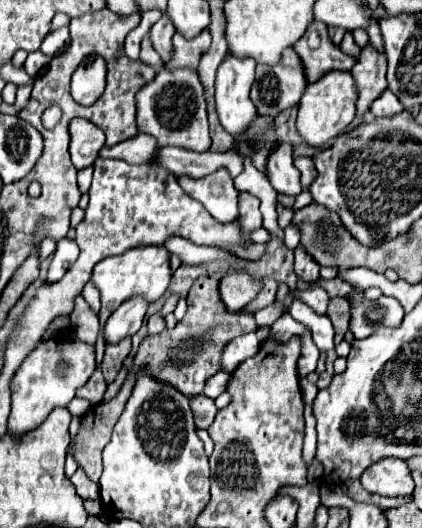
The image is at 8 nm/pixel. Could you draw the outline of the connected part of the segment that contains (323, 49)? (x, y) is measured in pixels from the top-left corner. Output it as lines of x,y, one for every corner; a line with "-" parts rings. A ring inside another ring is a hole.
313,21
313,23
307,27
305,35
303,35
293,47
295,47
295,51
299,53
303,65
307,67
307,81
309,81
309,83
317,81
317,79
323,77
323,73
327,73
327,71
335,71
335,69
339,69
339,71
349,71
351,65
355,65
355,61
357,61
355,57
343,53
343,51
339,49
339,45
335,45
335,43
329,39
329,35
327,35
327,25
323,25
321,21
-
313,33
315,33
317,37
321,37
321,43
319,43
317,49
311,49
311,47
309,47
309,41
307,41

